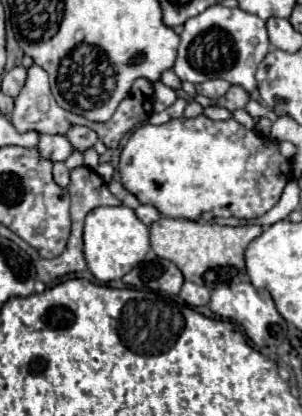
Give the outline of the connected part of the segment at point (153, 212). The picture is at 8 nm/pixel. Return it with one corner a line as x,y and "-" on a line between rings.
140,205
136,209
136,215
138,215
138,219
144,225
150,225
150,223
154,223
154,221
160,219
160,213
158,213
158,209
154,209
154,205

